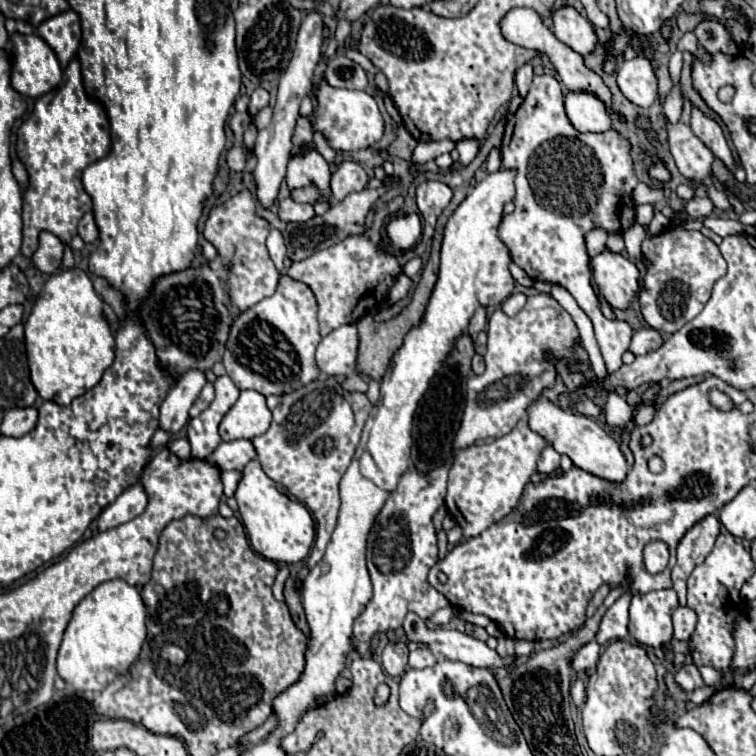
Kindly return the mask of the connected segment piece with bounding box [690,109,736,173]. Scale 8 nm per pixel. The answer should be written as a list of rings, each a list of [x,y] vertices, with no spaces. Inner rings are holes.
[[[692,109],[690,127],[692,127],[694,135],[714,153],[714,157],[720,159],[720,161],[734,173],[734,171],[736,171],[736,165],[734,165],[730,147],[728,147],[728,143],[726,143],[726,137],[724,137],[720,125],[718,125],[712,117],[706,117],[702,111]]]

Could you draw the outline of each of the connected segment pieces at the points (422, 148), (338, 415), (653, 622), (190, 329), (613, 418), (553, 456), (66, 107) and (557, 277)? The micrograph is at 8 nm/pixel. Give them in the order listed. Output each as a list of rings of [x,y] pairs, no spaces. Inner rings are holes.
[[[430,141],[430,143],[418,143],[412,151],[412,173],[416,173],[418,165],[424,165],[430,159],[436,159],[442,153],[450,153],[456,147],[454,141]]]
[[[320,377],[310,385],[284,395],[272,415],[270,429],[264,435],[254,437],[252,445],[264,473],[272,481],[284,485],[288,493],[304,503],[316,517],[316,543],[306,563],[308,569],[312,569],[322,559],[334,531],[340,509],[338,483],[354,457],[362,427],[358,425],[358,433],[352,433],[354,411],[344,399],[342,385],[334,377]]]
[[[674,589],[634,595],[630,603],[630,635],[650,647],[668,645],[672,639],[672,611],[678,607]]]
[[[242,189],[226,203],[214,205],[204,223],[202,235],[216,247],[218,257],[206,267],[188,267],[158,277],[148,297],[140,303],[138,315],[134,317],[142,323],[146,337],[154,345],[158,365],[162,369],[172,369],[172,387],[192,369],[212,369],[224,355],[224,345],[234,319],[244,309],[254,307],[276,291],[280,273],[270,261],[270,255],[266,257],[268,251],[264,241],[268,233],[270,223],[256,213],[256,197],[250,189]],[[236,271],[240,273],[238,281]],[[204,283],[208,291],[204,291]]]
[[[616,391],[608,393],[608,401],[604,405],[604,413],[606,413],[606,423],[612,427],[624,427],[630,423],[632,419],[632,411],[634,407],[630,407],[626,403],[624,397],[620,397]]]
[[[546,447],[538,459],[538,471],[544,475],[554,473],[560,467],[560,453],[554,447]]]
[[[74,57],[70,61],[70,65],[64,69],[64,81],[54,91],[42,95],[36,101],[34,113],[18,129],[16,151],[30,173],[30,189],[24,193],[24,213],[22,213],[22,219],[24,219],[22,255],[32,257],[34,249],[38,247],[38,233],[40,231],[54,233],[56,237],[60,237],[62,243],[72,241],[72,237],[76,235],[78,221],[82,219],[84,213],[92,211],[92,199],[82,187],[82,171],[90,163],[104,159],[110,153],[110,145],[112,145],[110,143],[110,121],[106,115],[106,109],[102,103],[98,103],[96,99],[92,99],[88,95],[88,91],[84,87],[84,79],[82,79],[80,61],[78,61],[78,57]]]
[[[552,75],[534,77],[522,105],[508,117],[500,147],[500,169],[516,171],[516,195],[512,199],[516,209],[502,217],[498,237],[508,247],[512,261],[532,279],[558,283],[572,293],[594,325],[610,373],[620,369],[622,353],[630,347],[632,329],[624,321],[606,319],[598,309],[584,237],[592,229],[624,233],[636,221],[632,191],[638,179],[630,149],[630,141],[614,129],[598,135],[578,133],[566,115],[562,85]]]

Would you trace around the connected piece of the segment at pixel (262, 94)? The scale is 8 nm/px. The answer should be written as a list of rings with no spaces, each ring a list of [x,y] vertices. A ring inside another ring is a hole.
[[[262,87],[254,89],[254,93],[250,95],[250,105],[248,105],[248,113],[250,113],[250,117],[254,119],[256,113],[258,113],[260,109],[264,109],[266,105],[268,105],[268,91],[262,89]]]

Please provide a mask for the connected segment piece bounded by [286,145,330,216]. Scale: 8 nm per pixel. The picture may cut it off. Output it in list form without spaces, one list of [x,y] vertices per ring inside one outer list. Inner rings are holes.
[[[306,145],[304,151],[290,157],[286,183],[288,183],[288,189],[298,189],[298,187],[306,187],[306,185],[314,183],[322,191],[324,201],[318,201],[314,205],[316,216],[322,216],[330,207],[328,205],[328,199],[330,199],[330,167],[328,167],[326,159],[312,145]]]

